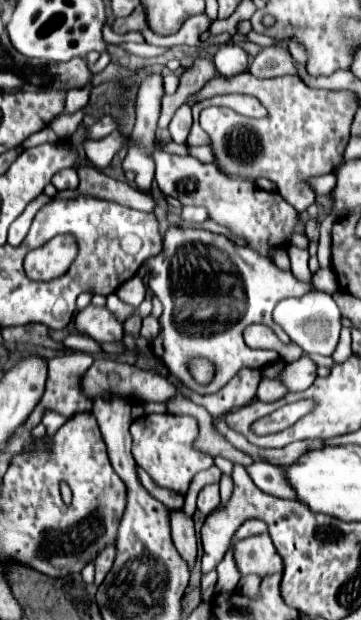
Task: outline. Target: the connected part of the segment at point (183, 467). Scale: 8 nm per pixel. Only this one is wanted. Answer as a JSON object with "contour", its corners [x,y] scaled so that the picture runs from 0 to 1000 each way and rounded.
{"contour":[[[416,668],[416,671],[399,671],[399,674],[410,676],[404,690],[399,690],[396,681],[385,682],[380,679],[371,679],[360,687],[366,734],[380,752],[388,752],[413,765],[432,784],[482,790],[493,797],[515,797],[532,771],[554,758],[571,758],[571,755],[593,752],[593,739],[582,732],[537,723],[537,713],[548,706],[548,681],[543,681],[543,674],[532,674],[532,671],[482,671],[482,668]]]}

